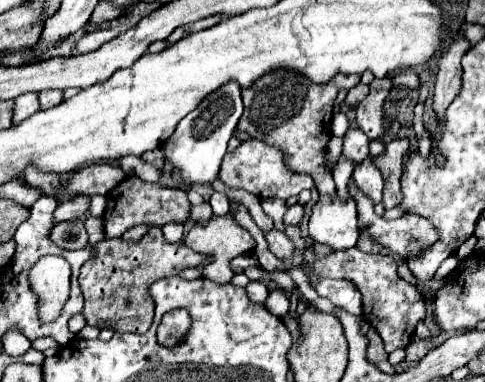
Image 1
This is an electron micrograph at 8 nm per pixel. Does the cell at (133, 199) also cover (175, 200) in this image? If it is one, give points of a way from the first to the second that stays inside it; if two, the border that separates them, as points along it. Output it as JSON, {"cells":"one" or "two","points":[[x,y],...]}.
{"cells":"one","points":[[149,203],[156,194]]}

